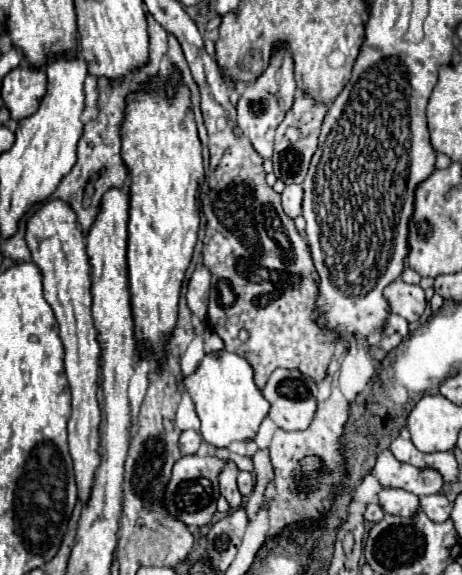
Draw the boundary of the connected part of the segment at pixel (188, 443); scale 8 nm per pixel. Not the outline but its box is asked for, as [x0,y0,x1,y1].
[180,431,200,455]

